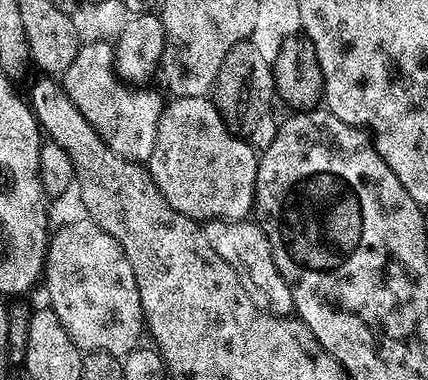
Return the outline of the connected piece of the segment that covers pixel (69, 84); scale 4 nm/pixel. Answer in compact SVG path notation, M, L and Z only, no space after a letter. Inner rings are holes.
M108 41L81 44L74 63L62 74L62 84L70 103L74 103L86 123L90 123L116 157L147 163L154 151L154 135L165 102L160 101L158 94L147 93L147 88L136 90L121 83L114 70L114 49Z

